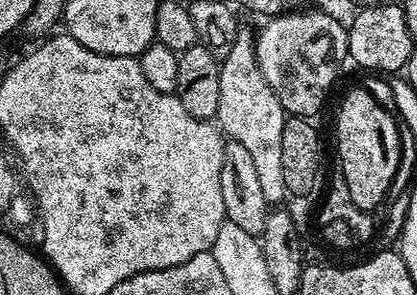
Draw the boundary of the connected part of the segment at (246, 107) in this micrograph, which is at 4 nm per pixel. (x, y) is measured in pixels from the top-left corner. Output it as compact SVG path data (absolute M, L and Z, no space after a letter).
M247 27L240 28L233 47L229 47L229 55L221 58L219 70L221 95L214 120L230 140L241 143L241 147L249 151L268 206L282 206L283 200L288 200L289 197L285 183L285 166L281 164L281 131L285 127L288 114L281 99L277 99L273 87L265 83L265 75L261 75L261 67L255 58L255 37Z

